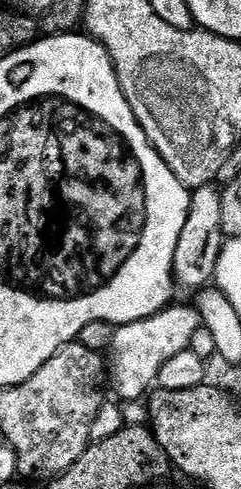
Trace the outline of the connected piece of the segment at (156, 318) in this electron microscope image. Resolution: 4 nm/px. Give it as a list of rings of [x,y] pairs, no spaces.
[[[175,305],[145,320],[120,325],[114,331],[107,353],[107,382],[116,399],[141,400],[148,393],[147,388],[156,383],[163,364],[176,354],[188,351],[196,330],[203,326],[203,316],[189,306]]]

